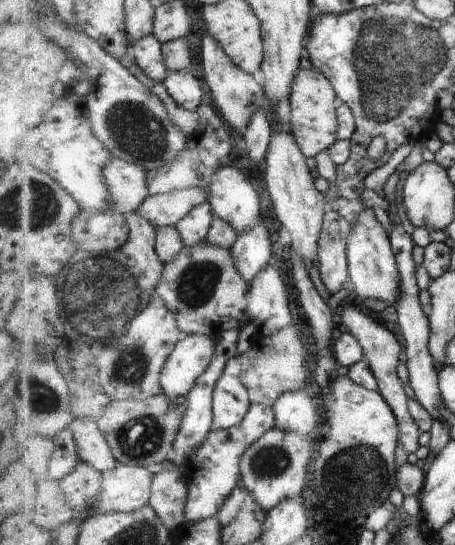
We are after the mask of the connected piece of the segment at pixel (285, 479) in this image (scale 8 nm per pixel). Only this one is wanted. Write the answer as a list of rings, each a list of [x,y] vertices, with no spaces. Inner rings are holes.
[[[274,427],[257,440],[241,462],[242,484],[250,490],[265,511],[272,512],[287,501],[304,502],[304,488],[308,480],[308,466],[312,460],[312,439],[297,432],[286,432]]]

